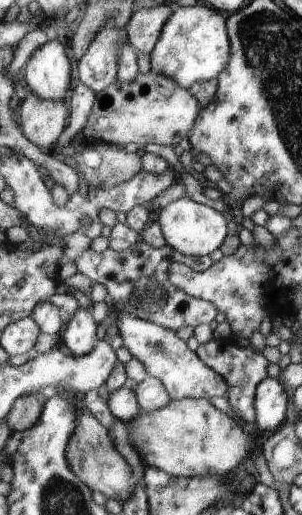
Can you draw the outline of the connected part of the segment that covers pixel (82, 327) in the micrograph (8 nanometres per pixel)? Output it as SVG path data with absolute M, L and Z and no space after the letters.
M93 307L79 308L73 316L65 316L66 330L62 334L62 342L66 348L76 356L84 356L91 353L99 343L96 336L98 325L93 320Z

